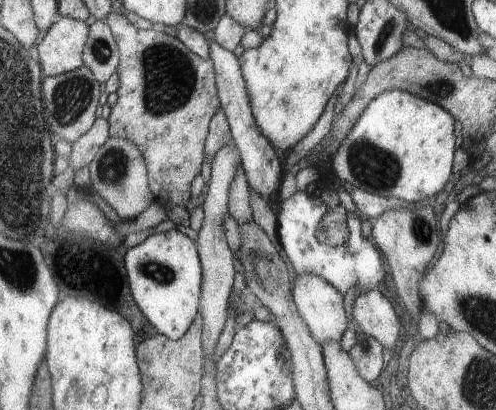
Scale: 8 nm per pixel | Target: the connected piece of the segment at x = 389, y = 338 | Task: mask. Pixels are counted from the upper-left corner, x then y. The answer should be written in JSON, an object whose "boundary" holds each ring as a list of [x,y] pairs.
{"boundary":[[[376,287],[356,295],[352,317],[364,335],[373,337],[386,349],[394,347],[400,333],[400,323],[394,307]]]}

